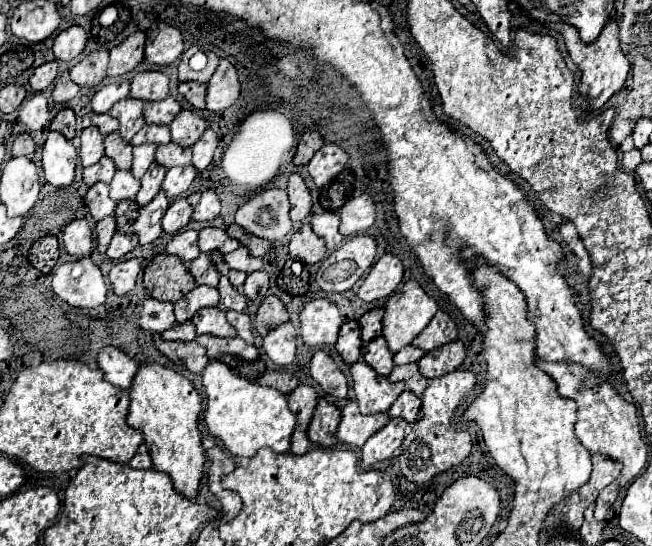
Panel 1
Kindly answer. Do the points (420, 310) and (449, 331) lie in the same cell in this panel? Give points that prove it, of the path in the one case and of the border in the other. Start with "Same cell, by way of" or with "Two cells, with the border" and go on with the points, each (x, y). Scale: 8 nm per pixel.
Two cells, with the border (412, 344), (413, 339), (427, 327), (433, 315), (439, 309)

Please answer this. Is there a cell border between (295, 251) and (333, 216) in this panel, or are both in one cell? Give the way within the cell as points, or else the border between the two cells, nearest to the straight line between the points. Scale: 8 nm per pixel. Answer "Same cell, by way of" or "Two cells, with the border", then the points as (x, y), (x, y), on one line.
Two cells, with the border (311, 224), (313, 231), (317, 235), (319, 235), (319, 237), (322, 237), (325, 240), (329, 253)

